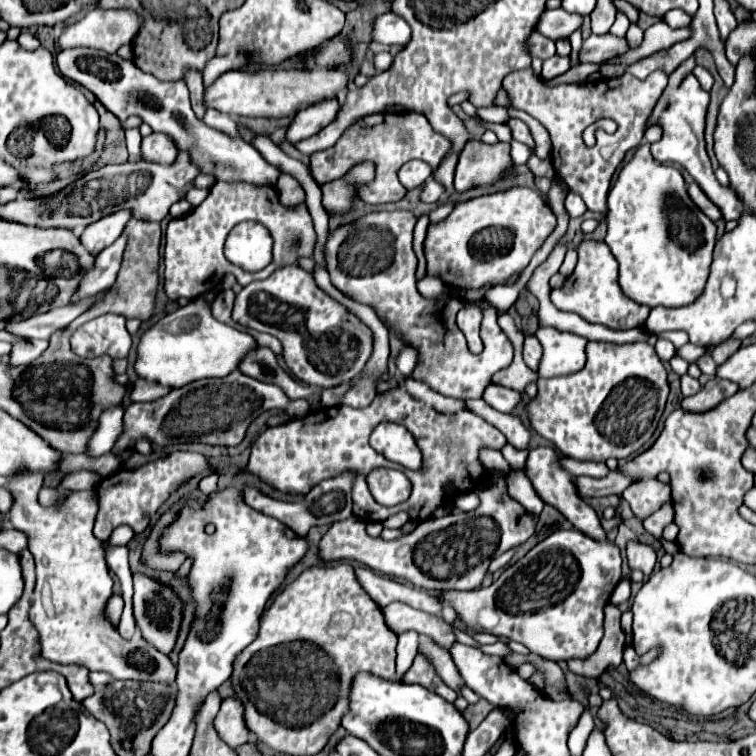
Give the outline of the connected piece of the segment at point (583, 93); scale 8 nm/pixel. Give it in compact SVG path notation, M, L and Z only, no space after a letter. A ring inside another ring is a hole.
M528 67L510 73L504 79L502 87L508 91L510 103L516 109L526 111L548 129L552 137L552 165L558 177L566 181L570 191L582 195L590 211L606 213L610 179L616 167L622 163L624 155L632 147L636 147L636 141L640 141L640 129L646 127L650 109L662 95L666 83L668 75L664 71L654 71L644 81L632 77L630 73L624 73L616 79L600 79L584 85L560 83L550 87L542 77L536 77L532 67ZM602 117L614 119L618 123L618 131L614 135L608 135L608 141L602 141L602 145L598 141L594 147L586 147L586 143L582 141L582 131Z

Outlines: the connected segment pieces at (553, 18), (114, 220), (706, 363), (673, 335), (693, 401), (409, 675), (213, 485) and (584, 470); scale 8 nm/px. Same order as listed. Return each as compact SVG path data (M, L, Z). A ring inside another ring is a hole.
M562 7L554 11L544 11L538 23L538 31L550 39L560 39L560 37L570 37L574 29L582 25L582 15L578 13L568 13Z
M126 211L106 215L100 221L92 223L84 229L84 233L80 235L80 243L84 245L84 249L90 255L98 255L102 249L112 245L122 235L128 219L130 219L130 213L126 213Z
M704 353L700 359L696 359L696 365L700 367L700 371L704 375L710 375L710 377L716 375L716 363L714 363L714 359L708 353Z
M664 331L664 333L658 333L656 337L662 337L662 339L668 339L668 341L672 341L676 349L688 343L688 337L686 337L686 333L684 333L684 331Z
M716 377L716 379L708 381L700 389L700 393L684 397L682 399L682 409L690 409L692 413L702 413L702 411L718 405L722 399L730 397L734 391L738 391L738 385L734 381L726 381L726 379Z
M416 653L414 663L412 663L412 667L404 673L402 681L424 685L426 689L434 691L436 695L440 695L442 699L446 699L446 701L450 701L450 703L458 697L456 691L450 689L450 687L438 677L438 673L434 671L434 667L430 667L430 661L428 661L422 653Z
M216 473L206 475L206 477L200 481L200 491L202 491L204 495L216 493L216 489L218 489L218 475L216 475Z
M560 457L560 465L572 473L574 477L576 475L588 475L588 477L606 477L610 475L612 471L606 467L606 463L592 463L592 461L574 461L574 459L566 459L566 457Z

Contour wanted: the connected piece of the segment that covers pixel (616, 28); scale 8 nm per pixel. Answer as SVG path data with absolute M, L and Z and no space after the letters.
M616 15L616 21L614 21L614 25L610 27L610 35L614 35L614 37L624 37L626 35L626 31L628 31L628 27L630 27L630 21L626 21L626 17L622 17L622 15Z

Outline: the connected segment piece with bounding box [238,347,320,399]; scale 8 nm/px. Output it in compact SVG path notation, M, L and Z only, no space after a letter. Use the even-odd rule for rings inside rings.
M256 347L250 353L246 353L238 363L238 371L264 383L280 385L280 389L288 395L288 399L300 399L300 397L306 399L308 395L320 391L316 387L304 387L298 381L294 383L290 373L278 365L276 355L268 347Z

